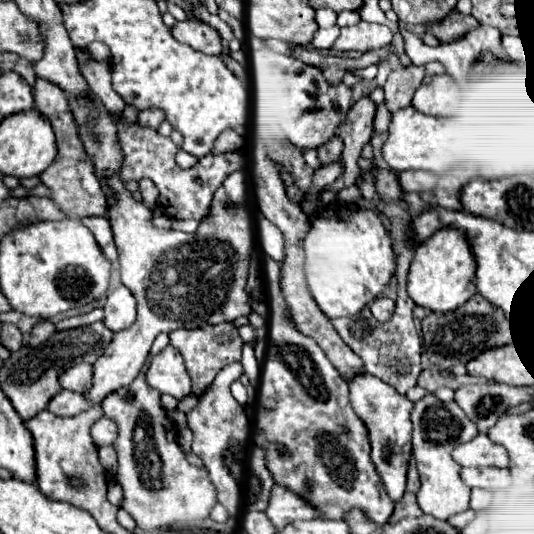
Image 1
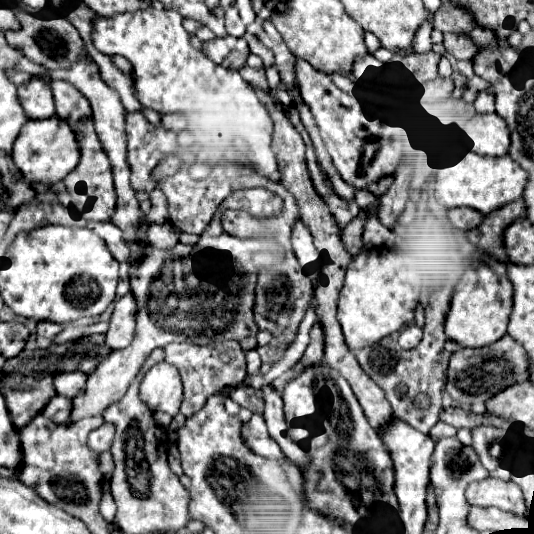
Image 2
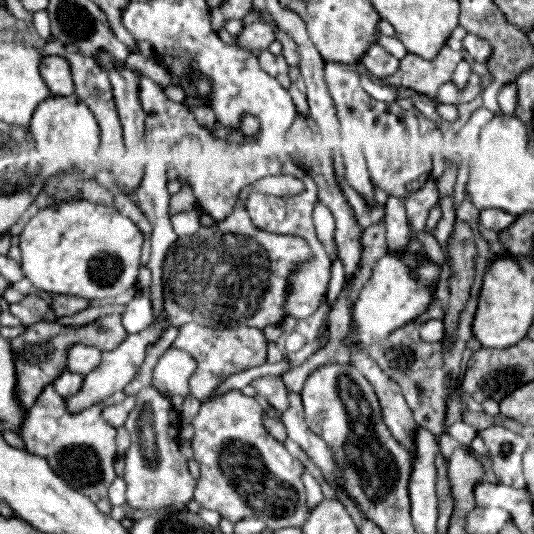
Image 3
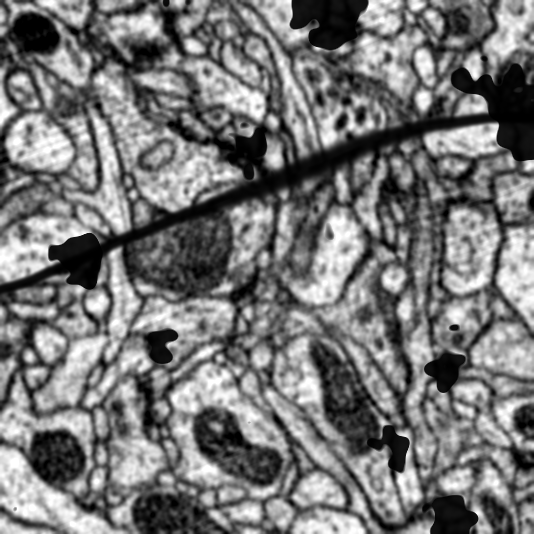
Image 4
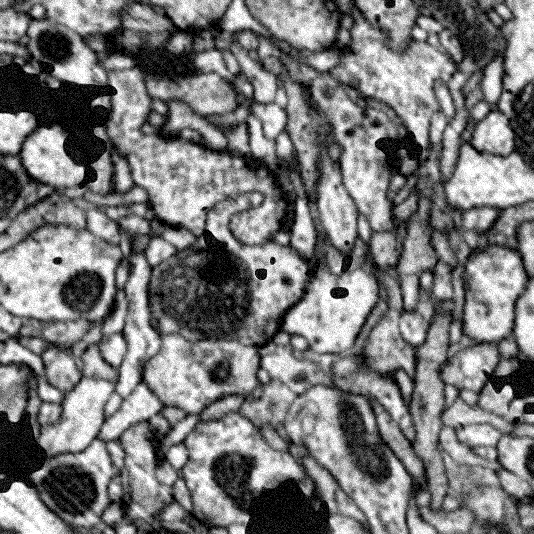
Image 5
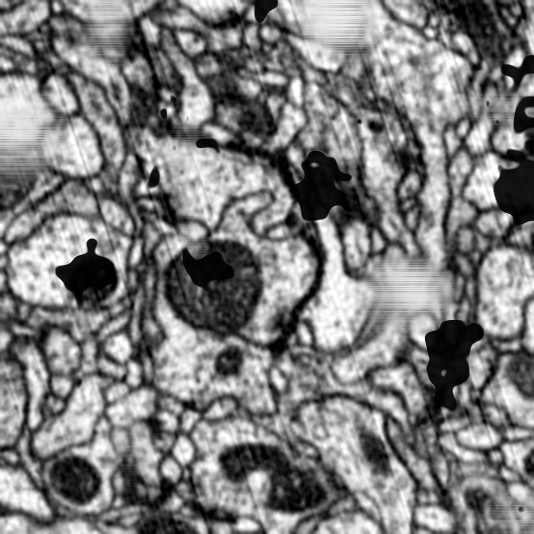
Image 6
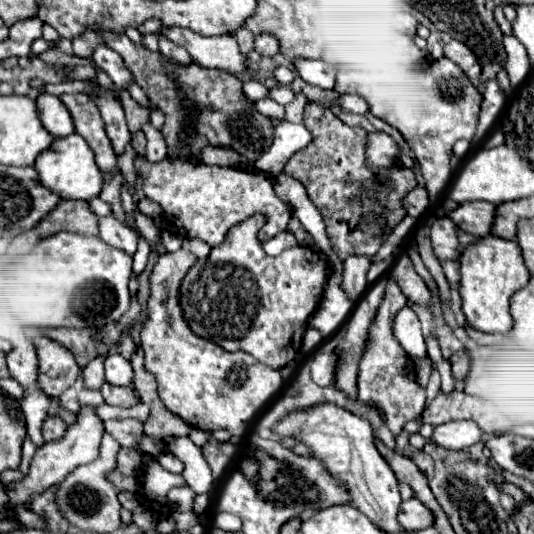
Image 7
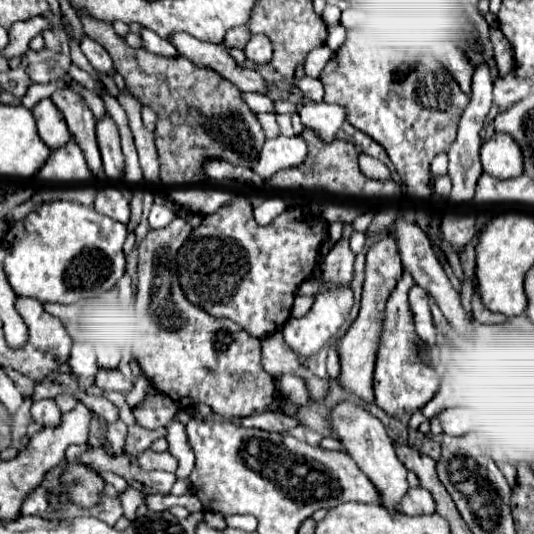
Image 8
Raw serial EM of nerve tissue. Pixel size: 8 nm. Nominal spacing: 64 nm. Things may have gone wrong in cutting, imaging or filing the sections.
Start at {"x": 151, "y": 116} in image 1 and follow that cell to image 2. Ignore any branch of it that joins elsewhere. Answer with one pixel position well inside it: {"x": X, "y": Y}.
{"x": 175, "y": 122}

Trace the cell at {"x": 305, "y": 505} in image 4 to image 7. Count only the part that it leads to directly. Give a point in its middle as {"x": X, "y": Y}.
{"x": 341, "y": 526}

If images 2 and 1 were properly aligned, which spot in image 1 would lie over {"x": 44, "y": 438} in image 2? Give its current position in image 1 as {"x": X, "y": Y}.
{"x": 47, "y": 433}

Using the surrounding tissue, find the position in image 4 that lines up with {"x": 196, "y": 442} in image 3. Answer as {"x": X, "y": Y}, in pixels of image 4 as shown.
{"x": 171, "y": 418}

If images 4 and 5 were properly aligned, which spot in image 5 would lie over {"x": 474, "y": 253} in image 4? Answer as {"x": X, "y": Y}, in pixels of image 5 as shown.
{"x": 492, "y": 302}

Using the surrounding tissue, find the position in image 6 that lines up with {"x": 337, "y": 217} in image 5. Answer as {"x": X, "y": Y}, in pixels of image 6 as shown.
{"x": 348, "y": 215}

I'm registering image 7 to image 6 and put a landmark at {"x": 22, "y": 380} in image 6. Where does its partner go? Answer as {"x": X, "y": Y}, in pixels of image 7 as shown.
{"x": 22, "y": 400}

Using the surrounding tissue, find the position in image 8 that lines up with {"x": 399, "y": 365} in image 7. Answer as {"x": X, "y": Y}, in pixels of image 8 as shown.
{"x": 411, "y": 349}

